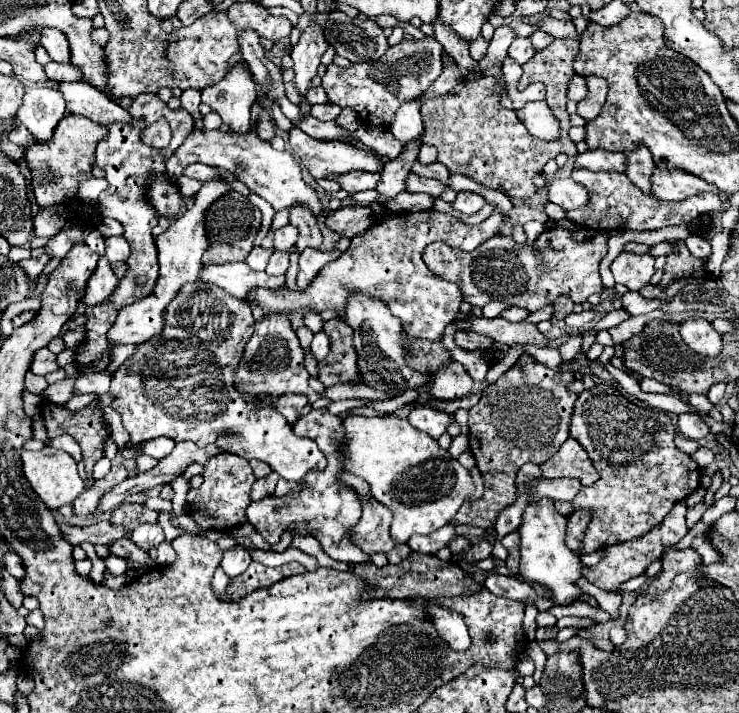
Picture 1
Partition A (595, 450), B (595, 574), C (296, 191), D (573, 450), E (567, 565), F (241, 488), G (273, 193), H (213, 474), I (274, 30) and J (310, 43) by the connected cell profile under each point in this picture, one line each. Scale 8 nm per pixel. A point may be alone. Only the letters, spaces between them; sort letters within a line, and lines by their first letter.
A
B
C G
D
E
F H
I
J

